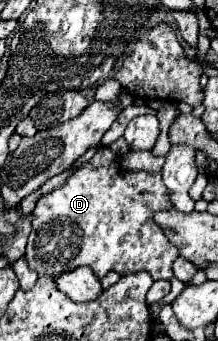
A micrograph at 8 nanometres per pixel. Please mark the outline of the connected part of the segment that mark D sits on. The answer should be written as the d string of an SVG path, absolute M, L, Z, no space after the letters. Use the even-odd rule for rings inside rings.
M101 146L89 162L71 170L69 178L59 188L37 200L25 258L29 268L33 268L39 276L55 278L61 272L69 272L69 268L89 266L97 278L103 278L111 270L121 276L145 270L151 274L153 280L173 278L171 264L179 256L179 252L177 248L173 248L173 244L169 244L159 224L153 220L155 212L173 208L169 198L170 190L165 187L161 173L123 170L119 160L119 154L111 152L107 146Z

